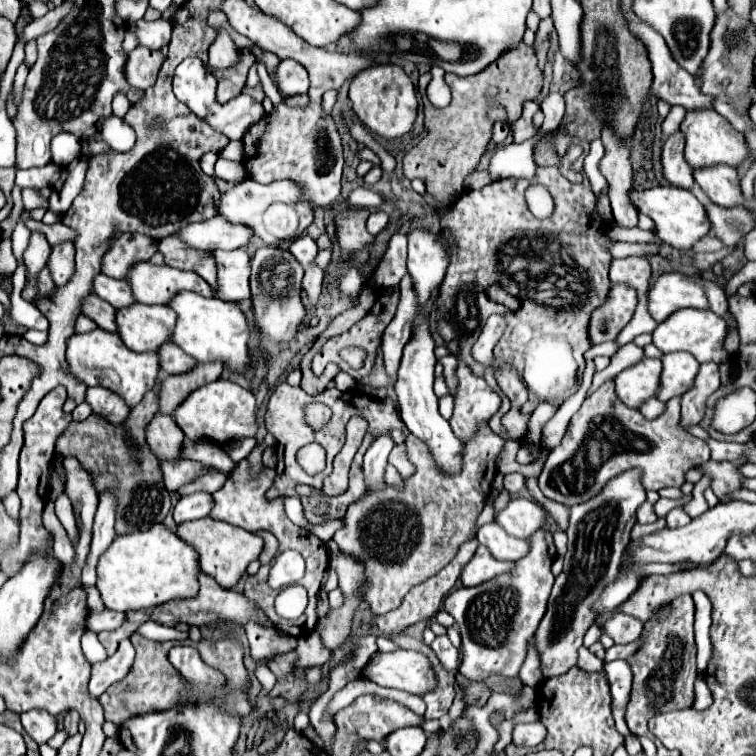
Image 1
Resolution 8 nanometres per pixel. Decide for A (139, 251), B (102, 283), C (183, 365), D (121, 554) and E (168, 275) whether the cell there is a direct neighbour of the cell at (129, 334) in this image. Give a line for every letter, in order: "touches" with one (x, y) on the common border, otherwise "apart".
A: apart
B: touches (127, 305)
C: touches (163, 344)
D: apart
E: touches (152, 304)

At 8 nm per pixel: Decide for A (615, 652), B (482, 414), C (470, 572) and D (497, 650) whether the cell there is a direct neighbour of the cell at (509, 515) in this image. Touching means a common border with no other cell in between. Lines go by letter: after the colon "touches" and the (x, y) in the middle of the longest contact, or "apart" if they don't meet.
A: apart
B: apart
C: apart
D: touches (535, 532)

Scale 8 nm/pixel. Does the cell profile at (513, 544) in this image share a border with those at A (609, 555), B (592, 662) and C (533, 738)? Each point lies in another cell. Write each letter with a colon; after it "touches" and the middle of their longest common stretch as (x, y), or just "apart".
A: apart
B: apart
C: apart

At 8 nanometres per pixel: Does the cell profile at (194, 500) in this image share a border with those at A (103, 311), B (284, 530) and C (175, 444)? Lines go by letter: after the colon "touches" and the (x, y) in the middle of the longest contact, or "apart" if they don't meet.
A: apart
B: touches (213, 505)
C: apart

